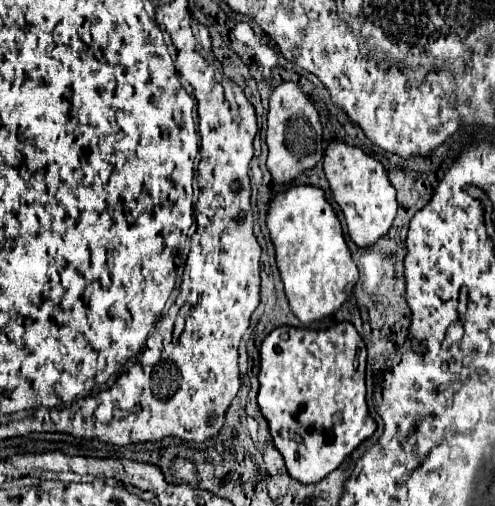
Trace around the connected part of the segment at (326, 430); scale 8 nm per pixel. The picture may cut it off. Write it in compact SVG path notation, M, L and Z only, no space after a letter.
M340 322L326 332L280 326L260 346L258 404L270 424L274 446L284 456L288 474L300 484L318 484L334 472L344 458L376 432L376 422L366 404L366 346L350 322Z

